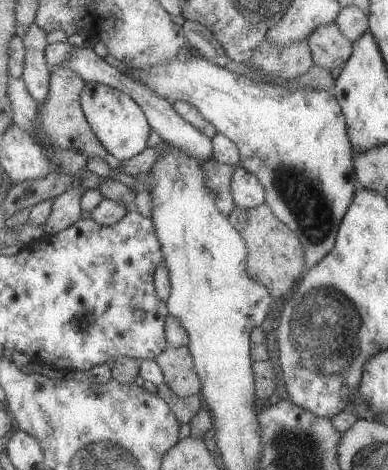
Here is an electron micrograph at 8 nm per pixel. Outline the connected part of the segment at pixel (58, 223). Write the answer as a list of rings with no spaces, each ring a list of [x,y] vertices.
[[[78,173],[75,175],[76,180],[72,180],[70,186],[53,199],[53,209],[50,212],[49,220],[44,222],[45,235],[57,234],[81,218],[82,212],[79,202],[82,188],[80,187],[80,180],[78,180]]]

